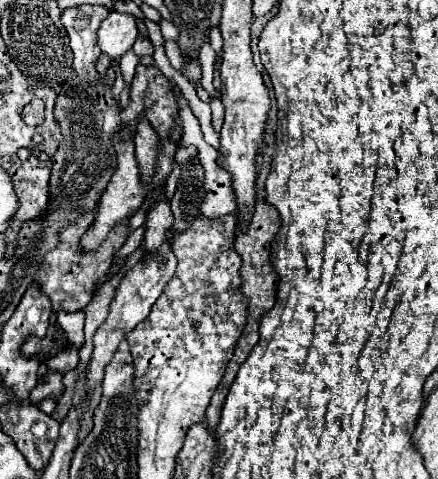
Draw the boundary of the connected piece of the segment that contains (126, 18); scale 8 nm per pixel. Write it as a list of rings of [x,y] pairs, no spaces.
[[[111,12],[101,28],[99,28],[99,48],[103,54],[107,54],[111,60],[119,60],[133,44],[137,38],[137,24],[131,14],[121,14],[121,12]]]

